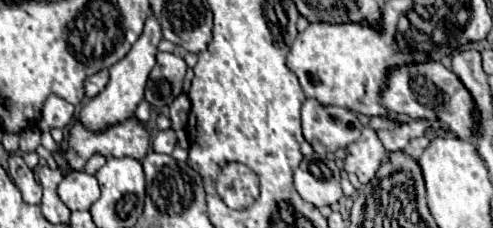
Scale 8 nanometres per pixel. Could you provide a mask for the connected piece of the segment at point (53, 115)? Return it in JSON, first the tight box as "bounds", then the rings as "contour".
{"bounds":[42,95,76,129],"contour":[[[50,95],[44,103],[44,109],[42,109],[42,127],[44,129],[68,127],[70,121],[74,119],[74,109],[76,107],[72,103],[68,103],[56,95]]]}

